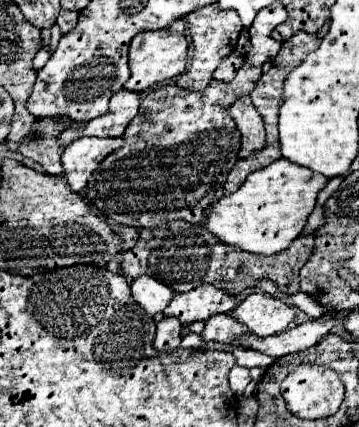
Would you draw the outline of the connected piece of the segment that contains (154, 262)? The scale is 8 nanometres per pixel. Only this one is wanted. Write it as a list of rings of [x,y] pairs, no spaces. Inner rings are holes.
[[[177,220],[159,228],[143,228],[137,244],[123,254],[121,274],[129,280],[149,274],[171,286],[175,292],[187,292],[207,282],[231,294],[241,294],[245,288],[253,288],[259,278],[271,278],[279,284],[281,292],[293,294],[299,290],[299,270],[307,262],[307,256],[311,256],[313,238],[315,234],[301,234],[287,250],[271,258],[263,258],[261,254],[227,250],[227,246],[223,246],[213,234],[207,234],[207,230],[203,230],[199,224]]]

